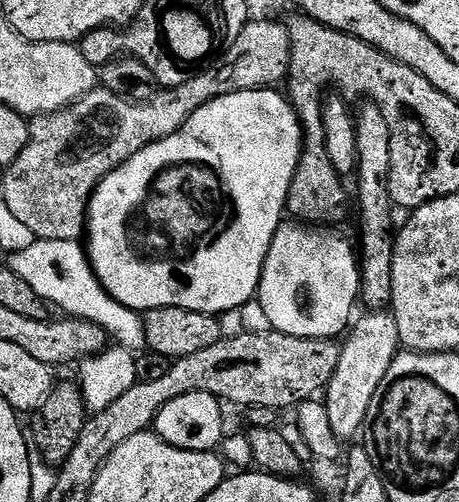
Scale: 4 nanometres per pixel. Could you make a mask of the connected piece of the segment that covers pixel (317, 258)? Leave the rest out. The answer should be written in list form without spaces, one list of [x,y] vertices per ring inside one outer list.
[[[284,220],[277,228],[257,291],[272,330],[289,336],[335,340],[352,325],[351,313],[361,298],[357,250],[331,230],[334,229],[302,220]]]

